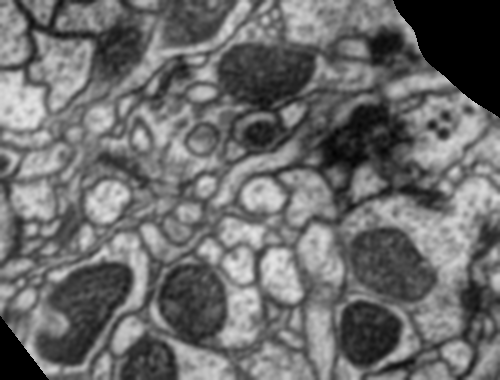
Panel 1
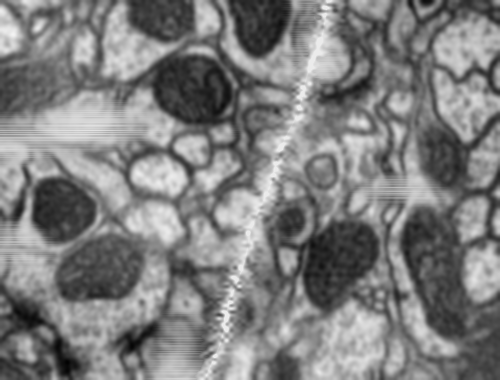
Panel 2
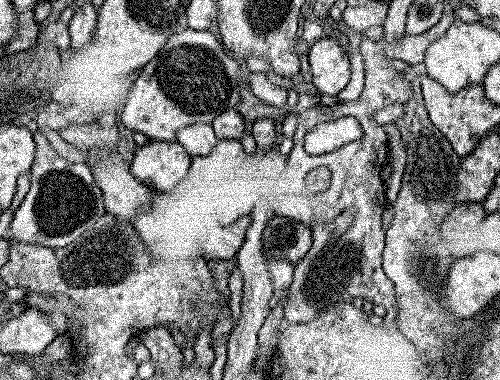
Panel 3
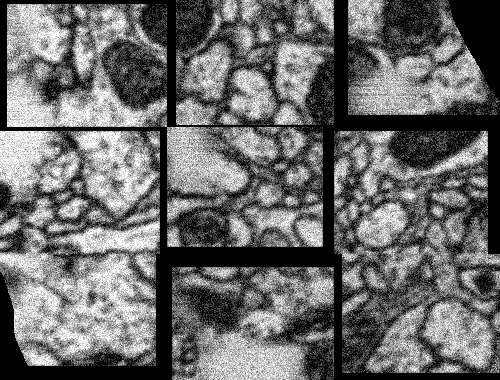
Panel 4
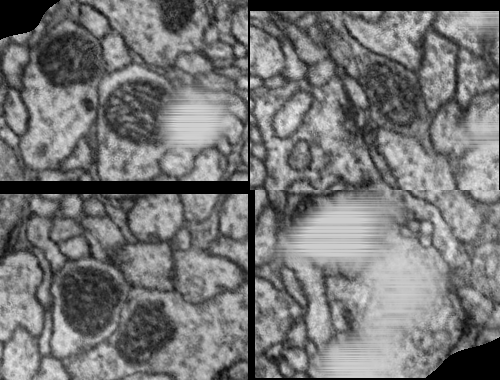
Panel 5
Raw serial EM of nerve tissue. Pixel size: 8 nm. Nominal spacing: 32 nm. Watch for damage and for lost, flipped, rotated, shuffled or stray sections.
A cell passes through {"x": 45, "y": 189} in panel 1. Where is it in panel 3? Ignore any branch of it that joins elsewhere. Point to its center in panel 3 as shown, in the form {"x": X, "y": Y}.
{"x": 360, "y": 19}

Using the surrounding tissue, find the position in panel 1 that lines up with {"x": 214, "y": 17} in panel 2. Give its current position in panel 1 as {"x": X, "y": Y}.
{"x": 123, "y": 327}

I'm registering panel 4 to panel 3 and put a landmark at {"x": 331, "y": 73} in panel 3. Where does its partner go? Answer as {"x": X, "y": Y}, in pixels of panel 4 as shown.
{"x": 375, "y": 229}

